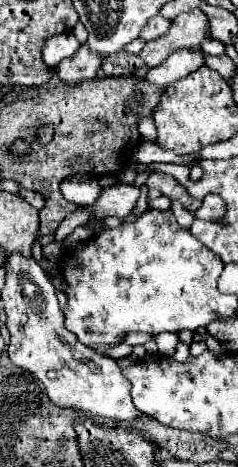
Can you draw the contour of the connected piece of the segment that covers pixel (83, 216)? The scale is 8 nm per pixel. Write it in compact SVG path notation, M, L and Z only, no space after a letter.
M116 184L112 188L104 188L98 196L98 200L90 206L78 206L78 212L72 212L62 220L62 224L56 230L56 240L62 242L66 236L74 232L74 228L86 224L90 218L102 220L104 216L116 216L116 218L126 218L136 200L138 200L138 188L126 186L126 184Z

